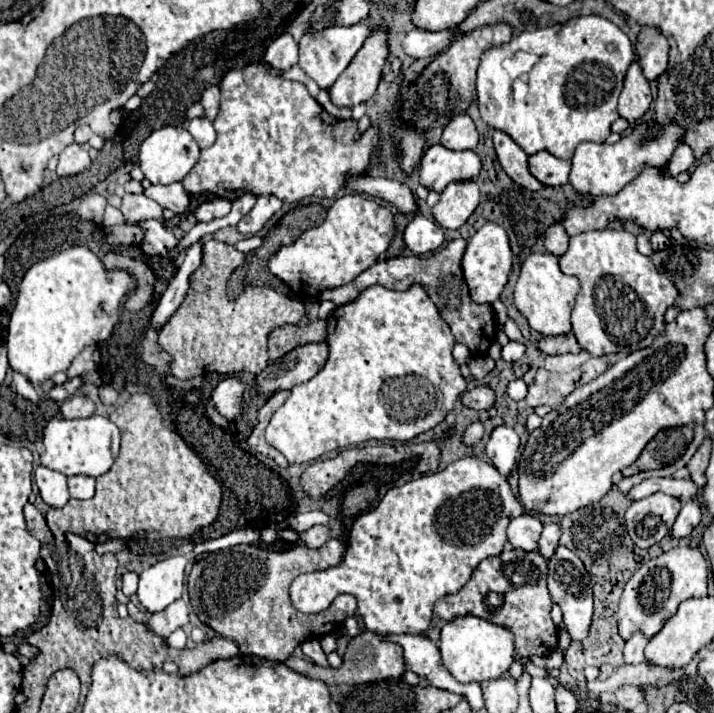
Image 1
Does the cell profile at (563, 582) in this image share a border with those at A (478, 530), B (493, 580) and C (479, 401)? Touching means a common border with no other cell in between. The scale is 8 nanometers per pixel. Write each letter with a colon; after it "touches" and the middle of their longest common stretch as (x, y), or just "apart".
A: apart
B: touches (546, 582)
C: apart

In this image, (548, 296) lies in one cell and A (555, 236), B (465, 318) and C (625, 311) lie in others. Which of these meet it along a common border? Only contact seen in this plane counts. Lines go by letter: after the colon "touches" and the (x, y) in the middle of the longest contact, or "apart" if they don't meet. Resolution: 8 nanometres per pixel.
A: touches (552, 254)
B: apart
C: touches (577, 293)

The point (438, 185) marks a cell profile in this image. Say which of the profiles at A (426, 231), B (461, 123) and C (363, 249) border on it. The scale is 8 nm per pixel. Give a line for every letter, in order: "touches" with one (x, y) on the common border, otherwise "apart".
A: apart
B: touches (455, 150)
C: apart

